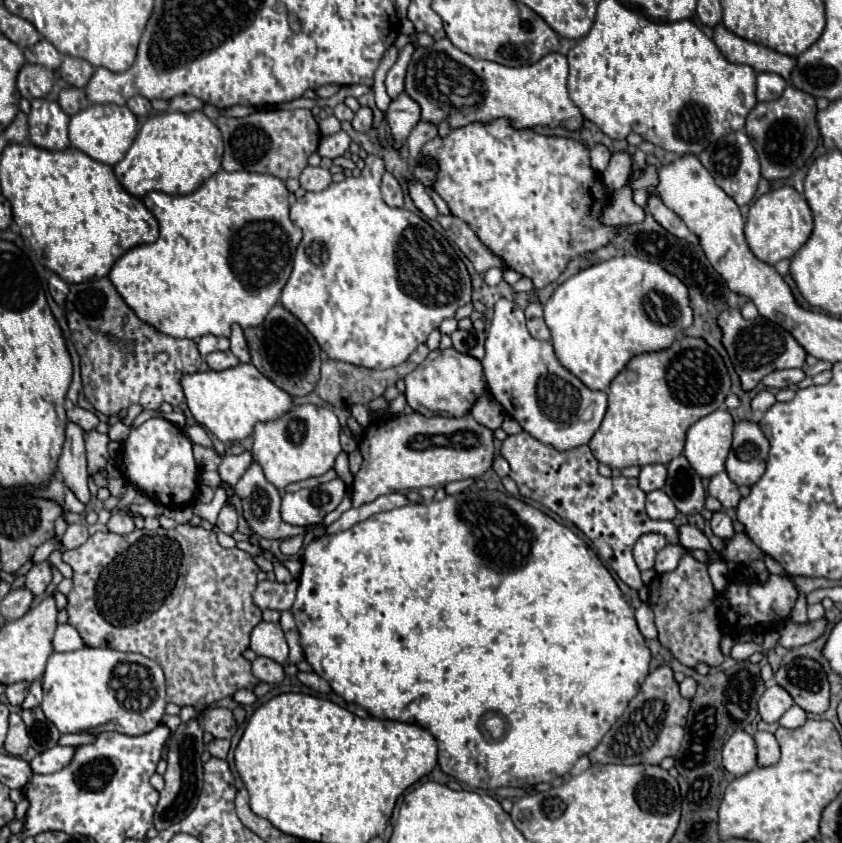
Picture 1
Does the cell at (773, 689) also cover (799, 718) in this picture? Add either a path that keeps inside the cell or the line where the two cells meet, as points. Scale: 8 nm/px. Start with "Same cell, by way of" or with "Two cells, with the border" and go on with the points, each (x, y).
Two cells, with the border (779, 722), (780, 718), (790, 708), (792, 708), (792, 706), (794, 706), (795, 703)

